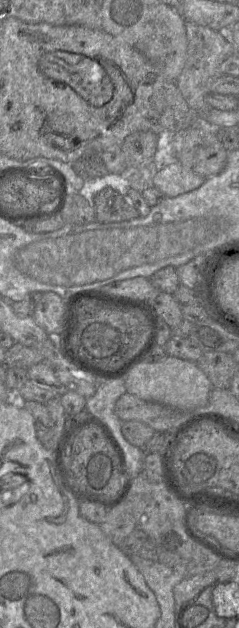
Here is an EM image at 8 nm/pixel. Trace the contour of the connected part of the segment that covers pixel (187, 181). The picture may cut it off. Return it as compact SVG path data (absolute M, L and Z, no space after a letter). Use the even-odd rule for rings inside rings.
M172 162L152 174L151 184L167 197L176 197L199 188L205 178L190 168Z

